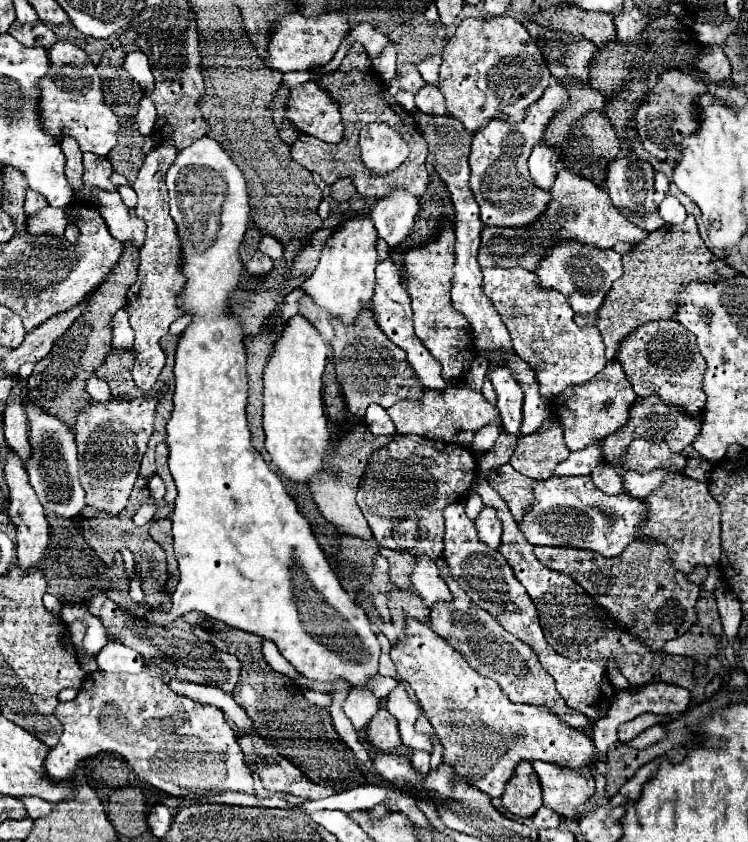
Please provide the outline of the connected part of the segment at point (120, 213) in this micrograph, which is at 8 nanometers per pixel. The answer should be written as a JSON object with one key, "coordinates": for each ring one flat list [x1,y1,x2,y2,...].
{"coordinates":[[95,189,95,201,99,201,99,209,103,209,101,215,109,225,111,235,121,243,131,243,137,245,137,249,141,249,147,225,143,219,131,213,131,209,123,203,121,195]]}

